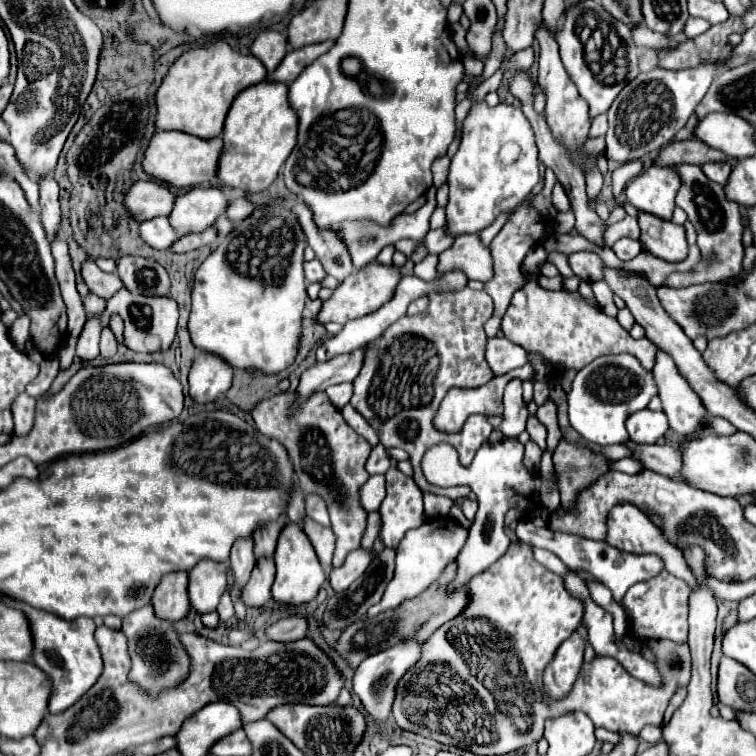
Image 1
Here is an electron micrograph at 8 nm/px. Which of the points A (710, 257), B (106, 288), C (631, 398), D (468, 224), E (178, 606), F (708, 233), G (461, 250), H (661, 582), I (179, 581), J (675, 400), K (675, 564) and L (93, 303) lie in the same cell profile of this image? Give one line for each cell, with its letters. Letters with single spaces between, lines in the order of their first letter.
A F
B
C
D
E I
G
H
J
K
L

